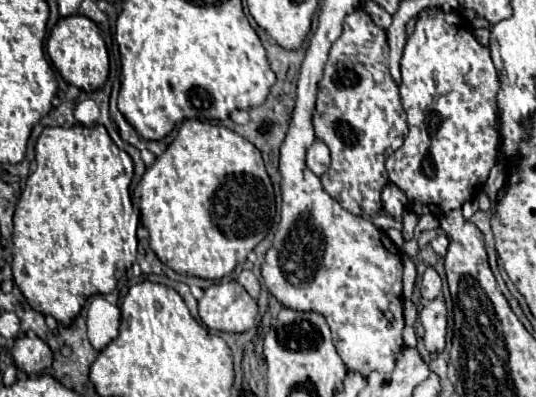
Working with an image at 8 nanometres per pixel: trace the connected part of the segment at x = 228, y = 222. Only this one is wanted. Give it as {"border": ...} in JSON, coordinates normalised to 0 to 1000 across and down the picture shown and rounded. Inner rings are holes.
{"border":[[[345,302],[334,327],[326,353],[315,363],[315,373],[289,403],[289,413],[282,423],[274,423],[274,433],[267,438],[263,458],[256,463],[246,484],[248,499],[256,501],[259,529],[263,529],[263,559],[271,564],[271,574],[278,579],[278,620],[282,630],[297,645],[297,655],[323,675],[326,685],[341,690],[341,695],[368,695],[368,700],[386,700],[386,705],[412,705],[416,695],[431,690],[435,675],[450,660],[457,660],[461,640],[498,594],[502,569],[513,549],[513,484],[509,484],[509,463],[506,448],[494,428],[491,413],[491,393],[487,383],[450,338],[442,338],[431,322],[420,317],[405,317],[405,312],[390,312],[390,307],[375,307],[375,302]]]}

